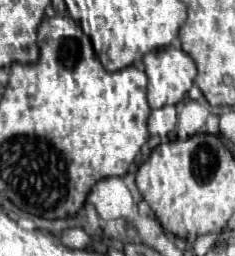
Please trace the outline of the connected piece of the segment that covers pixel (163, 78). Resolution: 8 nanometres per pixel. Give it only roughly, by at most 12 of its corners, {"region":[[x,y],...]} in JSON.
{"region":[[177,46],[143,64],[151,108],[181,102],[197,74]]}

